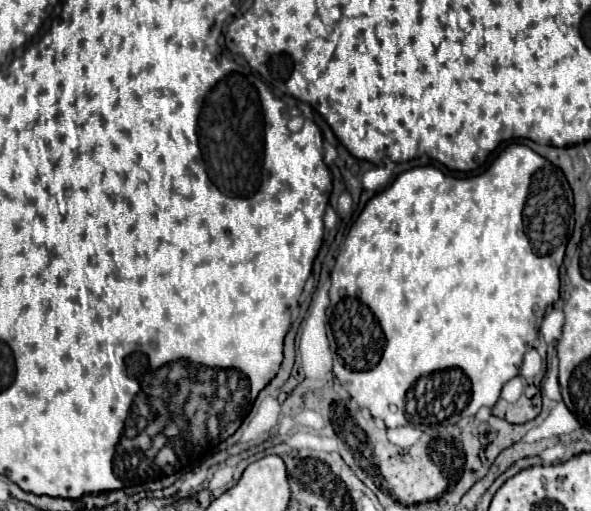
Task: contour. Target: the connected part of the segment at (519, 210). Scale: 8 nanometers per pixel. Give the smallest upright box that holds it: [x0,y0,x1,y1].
[326,143,574,431]

